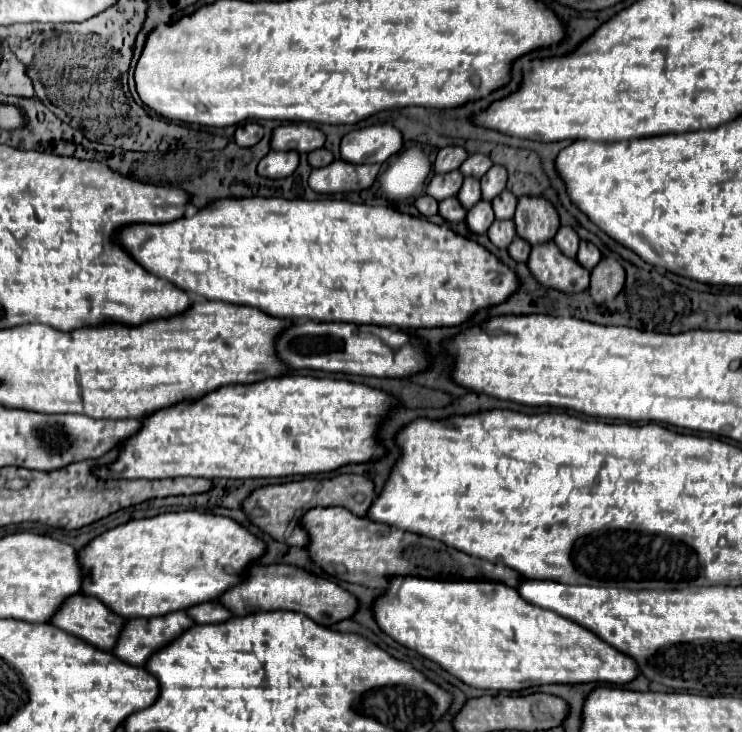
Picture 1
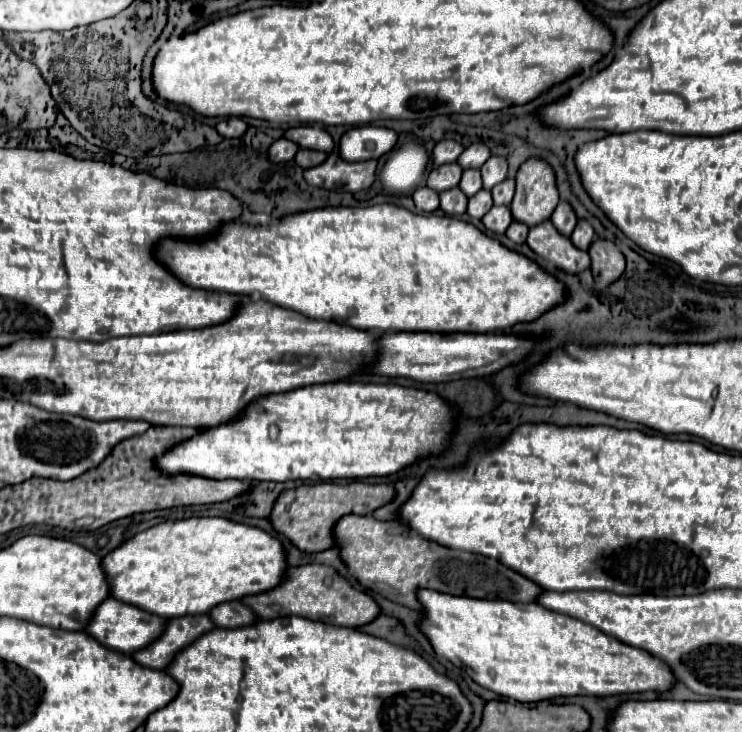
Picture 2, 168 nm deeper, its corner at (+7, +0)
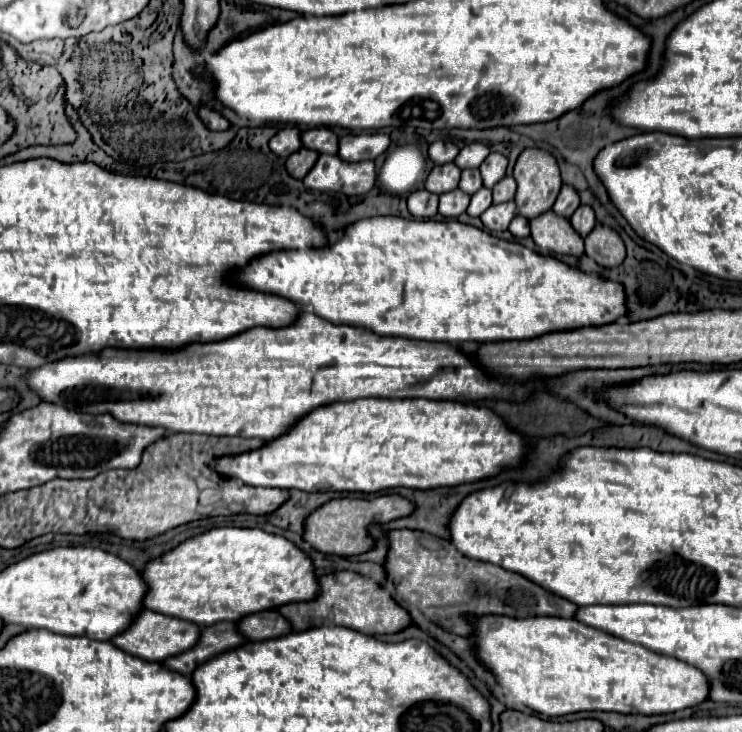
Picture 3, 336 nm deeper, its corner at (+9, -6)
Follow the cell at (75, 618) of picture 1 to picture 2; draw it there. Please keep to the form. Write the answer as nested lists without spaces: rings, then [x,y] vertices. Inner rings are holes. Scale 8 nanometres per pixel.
[[[108,598],[94,612],[94,618],[88,624],[86,632],[90,636],[94,636],[100,644],[104,644],[106,648],[112,648],[112,650],[118,650],[124,654],[132,654],[132,650],[140,650],[140,646],[148,646],[148,642],[152,642],[152,638],[156,638],[156,634],[160,634],[160,630],[164,630],[164,622],[168,622],[168,620],[162,616],[144,612],[144,610],[134,608],[132,604],[124,604],[116,598]]]

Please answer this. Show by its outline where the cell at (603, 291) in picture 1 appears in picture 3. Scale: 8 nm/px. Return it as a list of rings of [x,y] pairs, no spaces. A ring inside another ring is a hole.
[[[596,226],[586,236],[584,242],[586,242],[586,256],[590,256],[598,266],[616,268],[624,262],[626,248],[614,230],[606,226]]]

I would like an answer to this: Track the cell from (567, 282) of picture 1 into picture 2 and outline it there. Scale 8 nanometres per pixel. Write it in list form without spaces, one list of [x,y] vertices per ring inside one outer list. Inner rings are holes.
[[[550,220],[532,226],[526,242],[536,254],[566,272],[582,272],[590,266],[588,252],[572,246],[572,240],[560,234]]]

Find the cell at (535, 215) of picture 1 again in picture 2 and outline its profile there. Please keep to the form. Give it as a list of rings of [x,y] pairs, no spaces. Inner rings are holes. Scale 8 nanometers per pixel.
[[[528,158],[516,172],[516,194],[510,204],[514,220],[536,226],[552,216],[558,200],[552,166],[540,158]]]

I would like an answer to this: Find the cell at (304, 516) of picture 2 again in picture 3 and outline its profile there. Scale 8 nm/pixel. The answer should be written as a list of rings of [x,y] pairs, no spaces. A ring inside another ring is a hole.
[[[386,494],[370,500],[362,498],[334,498],[320,508],[316,508],[306,520],[304,520],[304,542],[308,542],[314,550],[324,554],[336,554],[336,556],[354,556],[370,550],[372,542],[366,534],[366,526],[372,522],[384,524],[402,516],[408,516],[414,510],[414,504],[398,494]]]

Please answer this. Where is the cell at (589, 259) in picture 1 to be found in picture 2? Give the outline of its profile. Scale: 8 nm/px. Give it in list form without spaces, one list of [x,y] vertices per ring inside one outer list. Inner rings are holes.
[[[578,220],[574,232],[572,232],[572,242],[580,248],[580,250],[588,250],[590,242],[592,242],[592,236],[594,236],[594,228],[588,220]]]

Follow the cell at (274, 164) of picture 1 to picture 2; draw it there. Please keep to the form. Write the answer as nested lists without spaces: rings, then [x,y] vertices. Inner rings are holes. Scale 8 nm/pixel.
[[[280,138],[270,146],[270,160],[272,162],[286,162],[286,160],[292,160],[296,156],[296,152],[298,152],[298,146],[292,140]]]

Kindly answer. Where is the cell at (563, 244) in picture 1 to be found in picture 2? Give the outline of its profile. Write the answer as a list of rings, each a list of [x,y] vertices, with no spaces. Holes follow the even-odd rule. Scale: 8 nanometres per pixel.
[[[560,200],[558,206],[556,206],[556,210],[552,212],[552,218],[550,218],[550,220],[552,220],[554,226],[558,228],[558,232],[562,232],[564,236],[570,236],[572,230],[574,230],[574,226],[576,226],[576,220],[578,220],[578,218],[576,218],[572,206],[570,206],[568,202]]]

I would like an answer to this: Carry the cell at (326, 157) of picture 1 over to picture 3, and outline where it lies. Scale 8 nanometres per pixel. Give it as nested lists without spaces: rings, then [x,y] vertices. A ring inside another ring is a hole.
[[[300,148],[298,152],[294,152],[286,160],[286,170],[294,178],[304,178],[306,172],[310,172],[310,168],[316,164],[316,160],[318,160],[318,152],[308,150],[308,148]]]

